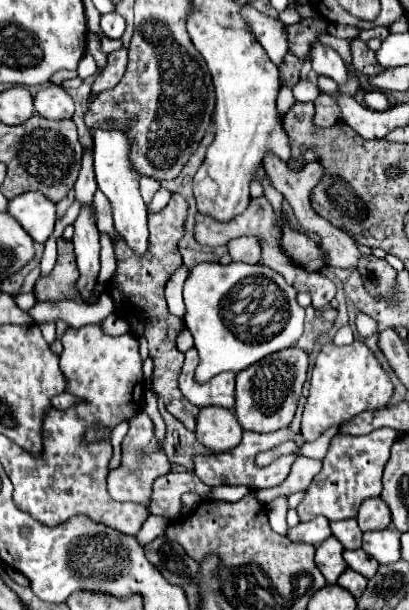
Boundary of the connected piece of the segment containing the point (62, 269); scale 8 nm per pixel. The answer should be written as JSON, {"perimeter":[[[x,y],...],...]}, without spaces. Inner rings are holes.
{"perimeter":[[[57,238],[57,264],[47,276],[39,276],[33,288],[33,294],[39,302],[45,300],[79,300],[81,294],[77,290],[79,268],[75,262],[73,242]]]}

